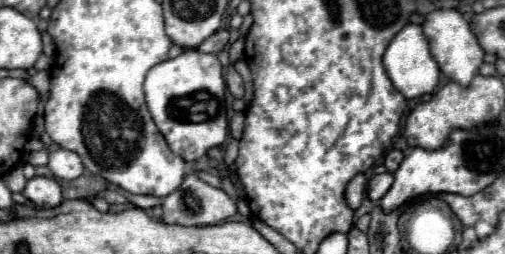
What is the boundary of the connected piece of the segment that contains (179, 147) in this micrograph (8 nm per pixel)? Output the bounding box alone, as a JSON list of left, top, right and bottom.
[144,51,228,161]

